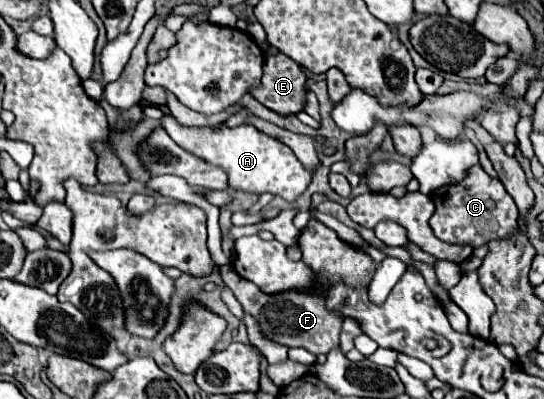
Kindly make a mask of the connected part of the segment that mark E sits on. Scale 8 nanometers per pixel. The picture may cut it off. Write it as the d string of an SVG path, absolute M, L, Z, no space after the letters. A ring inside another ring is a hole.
M285 54L267 56L263 66L263 86L253 88L251 94L267 108L279 114L297 114L305 104L305 74Z

